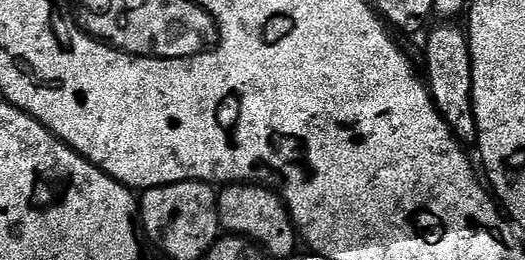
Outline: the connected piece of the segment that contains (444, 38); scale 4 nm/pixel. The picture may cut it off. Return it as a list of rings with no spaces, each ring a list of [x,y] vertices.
[[[437,24],[441,26],[437,26],[433,31],[429,34],[429,39],[425,42],[425,70],[423,66],[423,77],[428,85],[429,94],[433,97],[433,103],[435,104],[435,108],[440,112],[443,116],[443,120],[447,124],[447,128],[451,128],[453,130],[453,135],[457,137],[457,139],[461,142],[462,146],[469,148],[476,143],[477,140],[477,121],[475,120],[475,104],[473,103],[473,69],[471,68],[471,52],[469,51],[469,35],[466,33],[464,29],[461,30],[457,26],[457,24]]]

